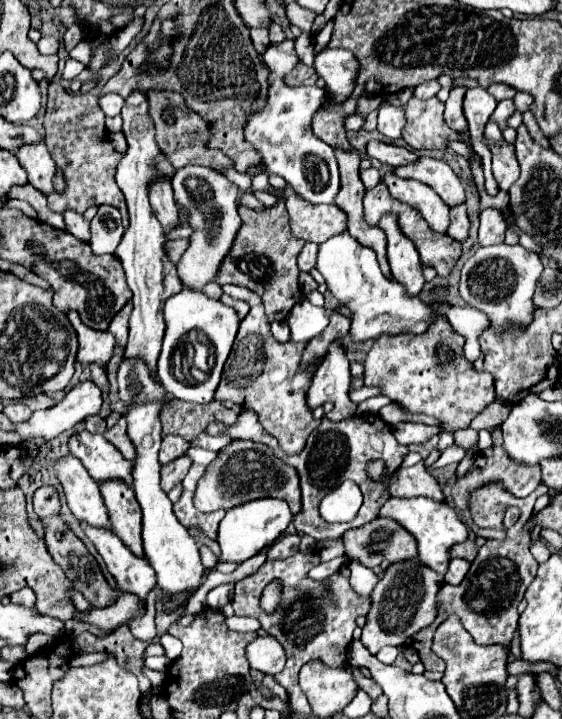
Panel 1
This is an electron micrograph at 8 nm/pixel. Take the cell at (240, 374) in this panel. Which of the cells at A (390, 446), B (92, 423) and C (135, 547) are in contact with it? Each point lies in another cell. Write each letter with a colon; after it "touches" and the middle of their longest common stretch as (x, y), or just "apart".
A: touches (275, 437)
B: apart
C: apart

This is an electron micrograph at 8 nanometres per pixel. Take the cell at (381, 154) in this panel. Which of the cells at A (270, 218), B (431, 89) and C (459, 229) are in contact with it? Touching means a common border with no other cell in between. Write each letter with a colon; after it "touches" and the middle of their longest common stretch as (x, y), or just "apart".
A: apart
B: apart
C: apart

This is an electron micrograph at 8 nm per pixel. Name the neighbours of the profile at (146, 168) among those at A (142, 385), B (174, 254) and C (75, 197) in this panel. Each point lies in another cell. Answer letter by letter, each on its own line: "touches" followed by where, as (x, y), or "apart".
A: touches (145, 363)
B: touches (167, 254)
C: touches (119, 186)

